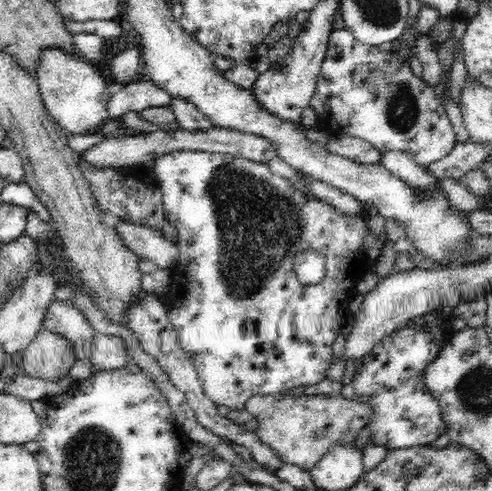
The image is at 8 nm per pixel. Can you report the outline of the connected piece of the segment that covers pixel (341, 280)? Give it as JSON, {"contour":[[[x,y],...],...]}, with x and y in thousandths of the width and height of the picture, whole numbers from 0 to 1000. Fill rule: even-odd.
{"contour":[[[364,305],[331,314],[301,332],[311,340],[311,350],[319,352],[319,369],[331,395],[331,426],[341,450],[358,460],[358,497],[364,505],[362,538],[348,554],[352,597],[362,607],[354,607],[354,631],[341,631],[343,654],[352,662],[362,703],[398,747],[400,770],[407,772],[417,807],[441,827],[457,827],[467,837],[490,837],[498,833],[500,819],[512,807],[573,804],[593,790],[630,786],[657,774],[663,754],[675,741],[675,701],[705,658],[705,652],[691,644],[699,633],[699,621],[724,599],[722,576],[736,570],[752,542],[750,527],[736,507],[736,489],[750,473],[746,448],[752,440],[746,434],[703,440],[642,401],[608,391],[587,365],[553,352],[541,332],[522,332],[472,314]],[[620,509],[642,509],[663,521],[661,568],[648,578],[614,580],[598,552],[606,513]]]}

